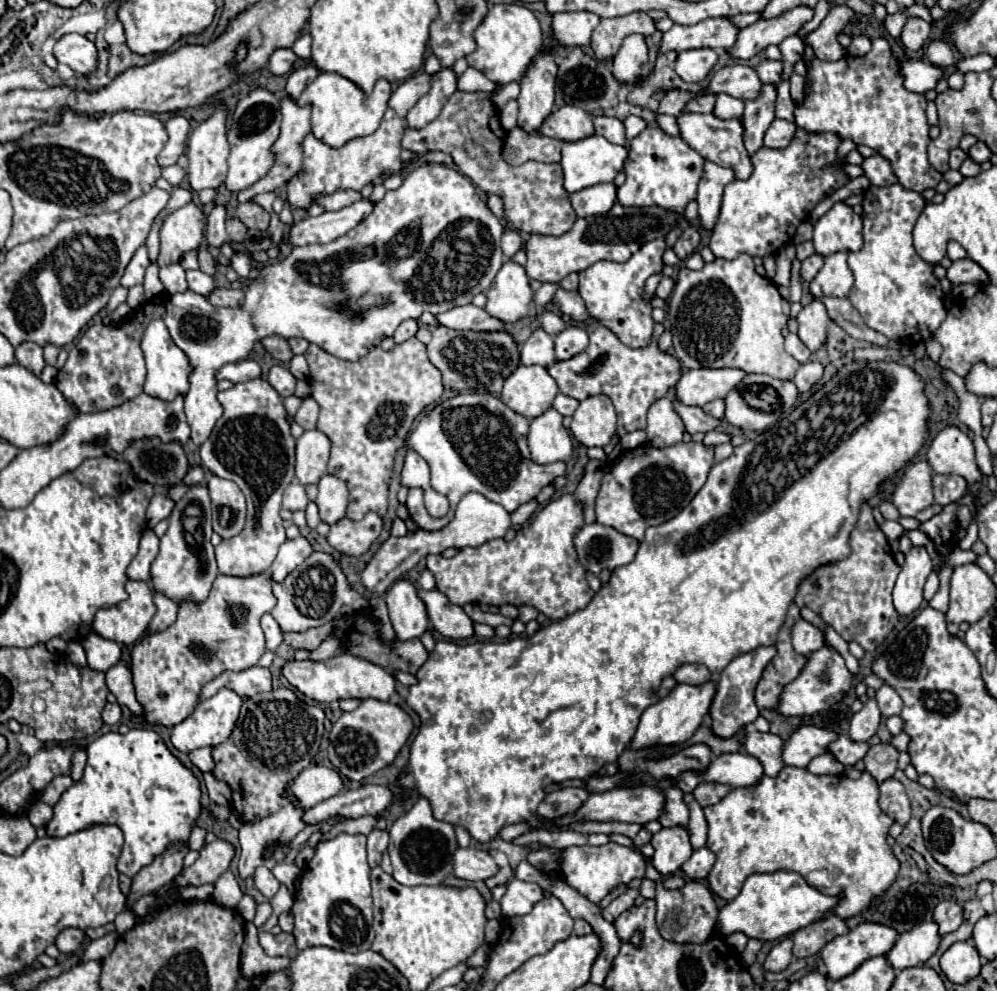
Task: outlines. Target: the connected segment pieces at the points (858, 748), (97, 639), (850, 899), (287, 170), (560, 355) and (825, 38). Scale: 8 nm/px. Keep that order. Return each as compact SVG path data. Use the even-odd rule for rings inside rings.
M838 734L836 742L828 744L828 752L844 766L854 766L868 752L868 742L854 742L848 734Z
M90 632L84 640L82 646L86 650L86 658L88 658L88 666L92 670L98 672L108 672L112 666L118 664L120 660L120 646L112 640L106 640L94 632Z
M786 766L776 778L760 778L756 786L734 788L718 804L704 808L708 822L706 848L716 854L716 864L708 874L710 890L724 900L732 900L740 892L744 880L752 874L792 870L804 876L810 884L816 884L812 876L822 870L830 882L818 890L828 896L840 896L830 914L838 914L844 920L860 914L876 896L890 888L900 868L898 858L886 842L888 828L894 824L894 820L880 810L878 794L878 782L868 772L862 772L858 780L850 780L844 774L816 776L792 766Z
M284 96L282 100L282 126L280 126L280 136L278 140L274 142L272 146L272 154L274 154L274 166L272 170L268 172L266 178L258 180L256 184L252 184L250 188L246 188L244 192L238 194L238 204L244 204L244 202L252 202L256 194L262 194L262 192L272 192L272 190L278 190L280 186L284 186L296 172L300 172L302 168L302 140L304 136L310 134L310 106L298 106L294 100L290 100L288 96Z
M568 326L560 334L554 336L554 350L556 350L556 360L568 360L588 346L588 334L580 326Z
M832 6L828 16L820 22L820 26L806 34L802 40L814 50L816 58L820 60L840 60L846 56L846 50L838 42L838 34L844 30L846 24L852 22L856 12L850 6Z

